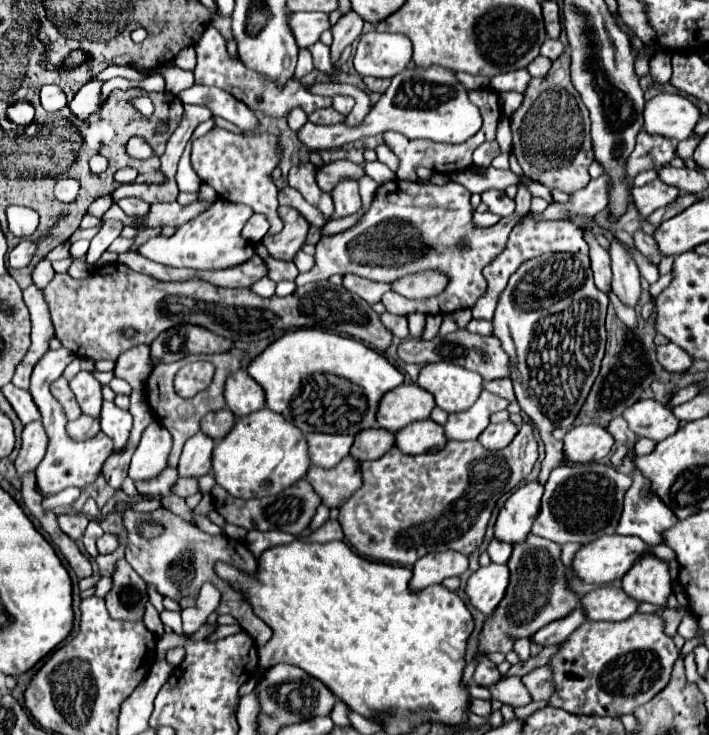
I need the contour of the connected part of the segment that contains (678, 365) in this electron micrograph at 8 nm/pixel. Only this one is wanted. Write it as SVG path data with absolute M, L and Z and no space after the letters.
M674 343L658 345L656 347L656 353L658 353L658 363L666 371L670 371L670 373L686 371L692 365L692 357L684 349L680 349L678 345L674 345Z

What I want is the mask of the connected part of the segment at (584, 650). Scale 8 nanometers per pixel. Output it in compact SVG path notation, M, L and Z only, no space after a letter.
M634 613L632 617L618 621L618 623L586 621L574 633L566 637L558 653L552 655L548 661L548 667L552 669L552 685L556 689L552 697L548 699L548 705L560 707L576 715L620 717L620 715L632 713L636 707L644 705L646 701L650 701L656 693L660 693L666 687L676 659L678 659L678 649L672 637L666 637L662 619L654 613L650 615Z

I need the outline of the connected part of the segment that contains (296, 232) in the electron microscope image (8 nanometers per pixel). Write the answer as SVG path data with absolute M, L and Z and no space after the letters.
M280 207L278 215L284 223L284 229L276 235L270 235L270 233L266 235L266 249L272 257L292 261L306 241L310 223L302 217L300 211L292 207Z

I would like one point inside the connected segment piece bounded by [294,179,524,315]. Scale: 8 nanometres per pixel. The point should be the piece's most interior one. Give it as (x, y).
(410, 227)

